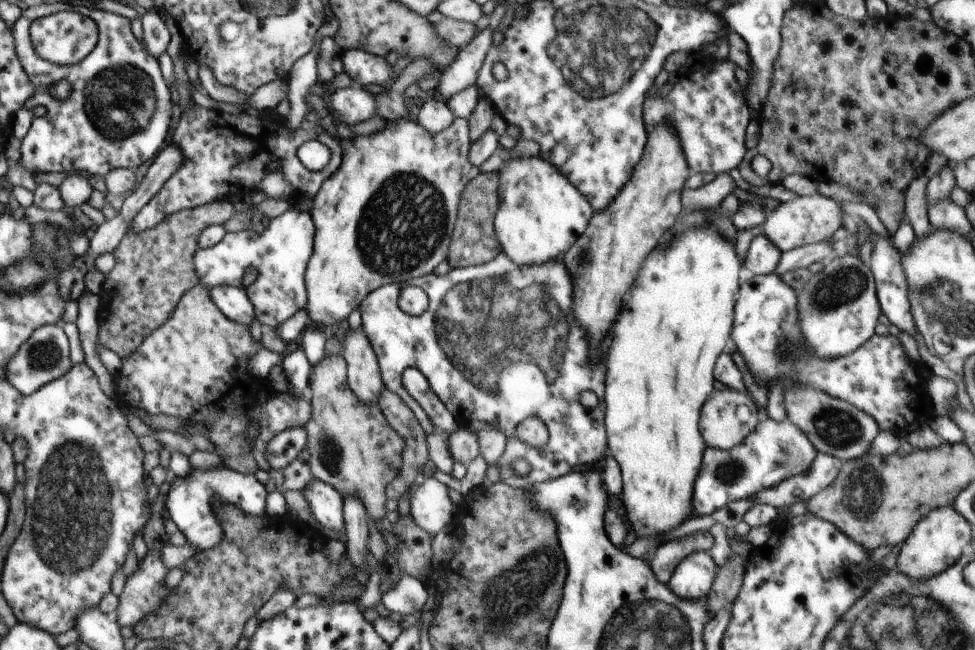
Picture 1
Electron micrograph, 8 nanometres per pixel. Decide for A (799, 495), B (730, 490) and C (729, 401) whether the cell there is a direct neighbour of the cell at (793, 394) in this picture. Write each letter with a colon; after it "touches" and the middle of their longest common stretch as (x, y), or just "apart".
A: touches (832, 455)
B: touches (803, 433)
C: apart

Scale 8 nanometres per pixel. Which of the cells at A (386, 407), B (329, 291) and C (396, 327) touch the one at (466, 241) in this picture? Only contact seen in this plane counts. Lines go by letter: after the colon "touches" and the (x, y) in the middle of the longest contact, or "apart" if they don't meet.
A: apart
B: touches (457, 213)
C: touches (476, 264)

